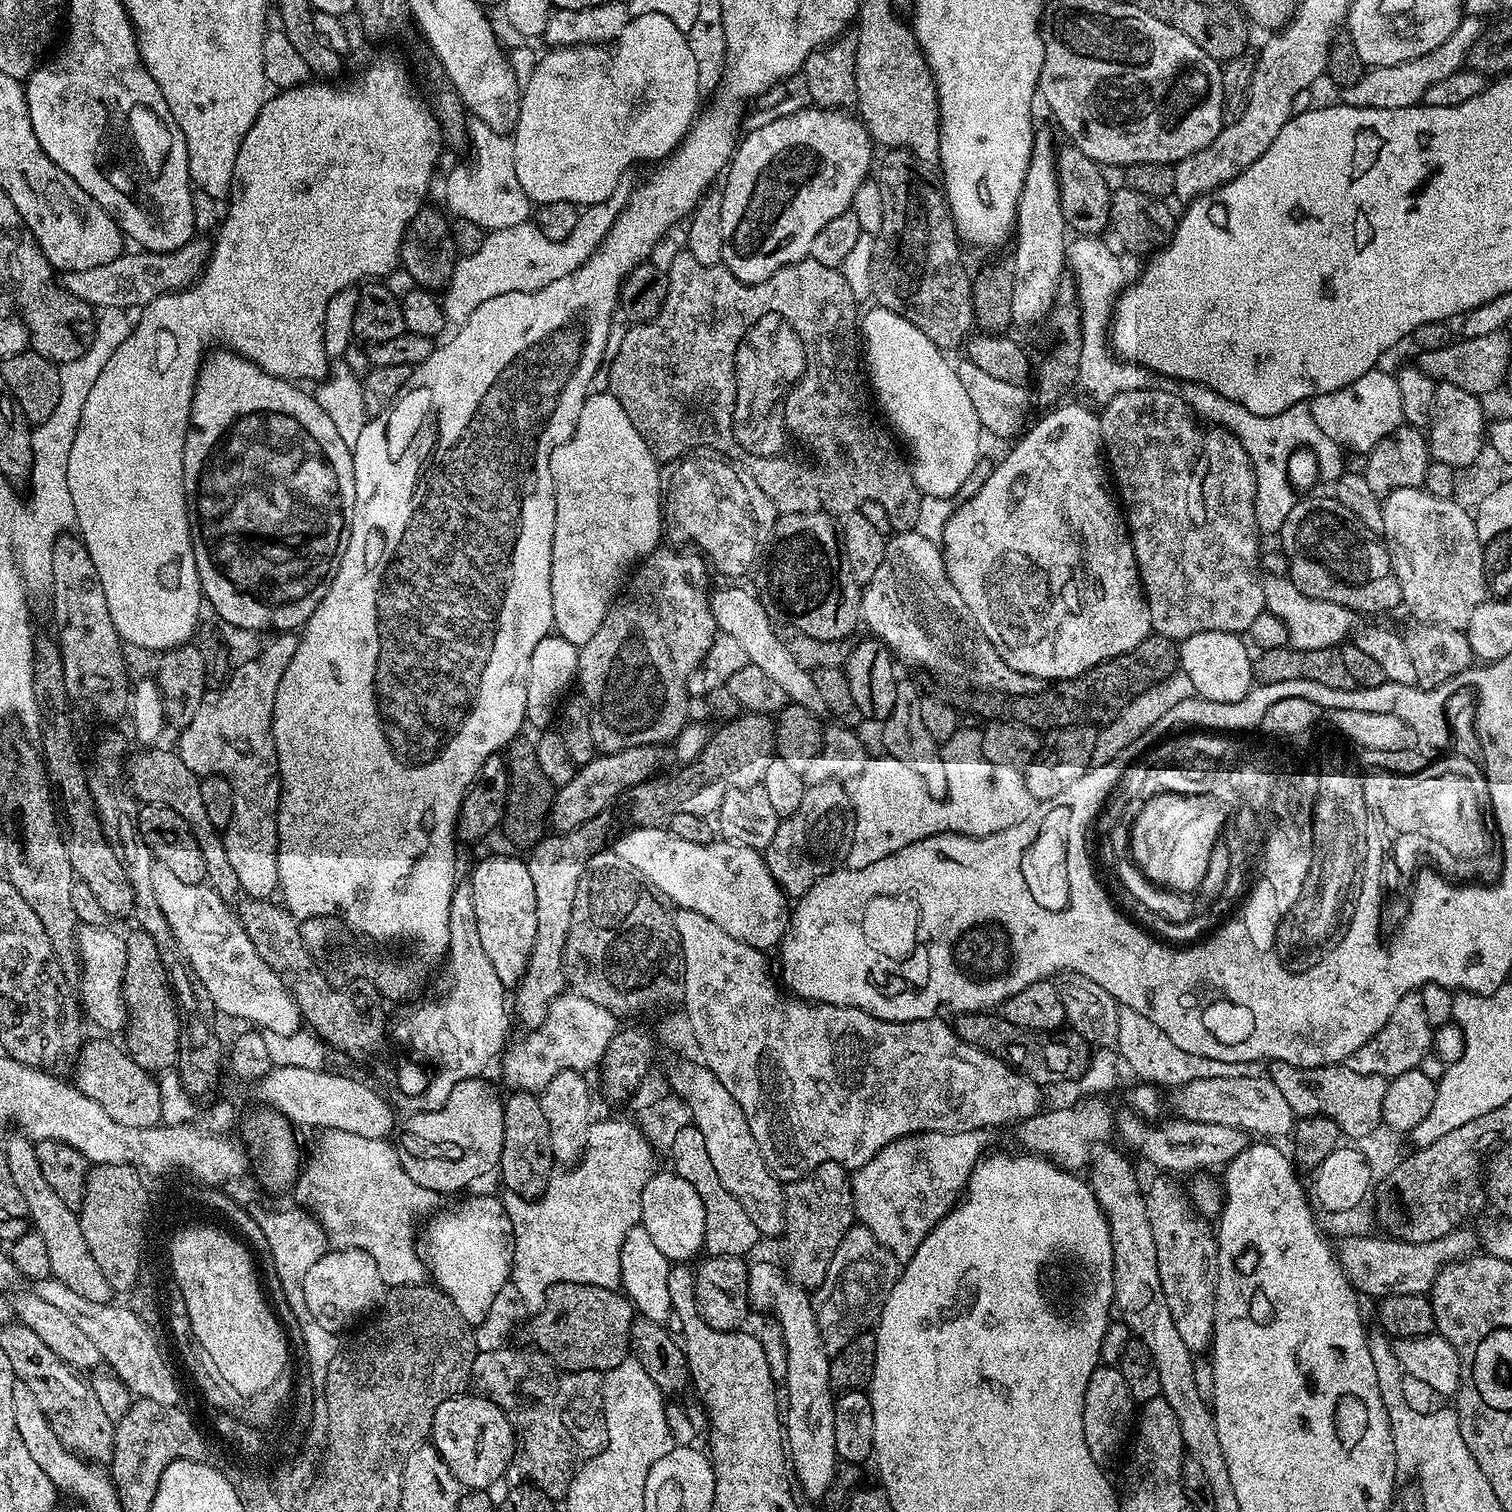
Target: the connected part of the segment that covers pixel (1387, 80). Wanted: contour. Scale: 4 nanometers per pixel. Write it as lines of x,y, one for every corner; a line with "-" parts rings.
1465,15
1460,25
1442,42
1442,46
1434,46
1426,54
1418,58
1410,58
1394,66
1369,67
1361,77
1343,89
1343,103
1355,108
1377,108
1378,110
1398,110
1399,108
1414,108
1423,101
1426,90
1434,86
1434,82
1442,82
1450,74
1461,71
1468,59
1470,46
1480,37
1482,20
1479,16

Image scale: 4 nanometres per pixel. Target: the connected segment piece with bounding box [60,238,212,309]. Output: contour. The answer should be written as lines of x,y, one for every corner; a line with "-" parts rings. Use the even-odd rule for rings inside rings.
193,238
186,246
182,246
173,252
149,252
147,250
125,251
114,262
108,262
104,266
98,266
89,270
68,271
61,273
60,283
68,292
75,297
81,298
93,308
129,308
154,302
154,298
164,296
167,292
180,292
183,288
191,288
200,279
205,264
208,262
208,255
212,252
212,244
204,241
204,238

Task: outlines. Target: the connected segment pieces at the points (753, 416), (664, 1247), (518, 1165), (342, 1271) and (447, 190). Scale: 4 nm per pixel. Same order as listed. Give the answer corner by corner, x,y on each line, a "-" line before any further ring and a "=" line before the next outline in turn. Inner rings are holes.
805,258
787,264
785,268
762,282
743,284
741,280
734,278
734,274
730,274
730,270
724,267
723,263
702,266
702,262
691,262
688,269
680,268
679,262
672,260
668,268
666,272
668,293
662,302
662,310
645,324
631,325
627,329
629,332
621,338
616,353
614,348
606,364
607,391
611,392
614,398
618,398
630,422
634,422
634,430
642,434
652,457
657,462
664,460
676,462
687,457
693,450
711,450
727,458
733,465
739,466
746,474
750,474
762,488
763,493
770,496
780,514
785,512
843,514
857,511
862,502
882,502
886,514
890,514
893,533
913,531
918,521
922,493
914,482
911,467
906,463
905,457
904,460
900,457
900,452
896,449
897,441
895,439
892,441
888,437
889,429
883,423
880,425
868,409
870,396
866,391
866,376
862,371
862,356
858,351
858,312
856,316
858,301
854,298
854,294
850,294
850,286
846,286
846,278
840,275
840,269
822,266
822,262
=
674,1170
653,1171
646,1182
640,1195
640,1224
668,1261
688,1262
691,1256
701,1255
706,1234
706,1210
702,1198
698,1198
698,1190
=
513,1091
512,1097
504,1100
504,1133
502,1134
502,1154
498,1173
504,1179
504,1188
509,1192
534,1200
543,1194
554,1171
554,1161
550,1150
550,1126
546,1126
546,1114
542,1114
540,1097
534,1092
=
363,1248
328,1250
310,1266
305,1278
305,1296
310,1313
314,1314
319,1325
335,1333
351,1320
358,1319
363,1312
371,1313
383,1301
385,1291
374,1258
370,1258
=
476,117
468,121
467,137
469,145
472,144
476,150
474,162
472,166
456,167
447,176
444,184
445,209
450,214
452,212
453,217
466,219
486,232
527,223
530,201
513,172
511,139

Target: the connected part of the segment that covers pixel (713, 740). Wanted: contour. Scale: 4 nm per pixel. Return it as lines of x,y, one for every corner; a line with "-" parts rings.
740,714
729,719
728,724
721,726
717,732
713,731
708,737
708,744
700,751
700,756
691,764
685,764
673,774
669,780
656,780
645,782
631,789
632,801
628,804
628,816
633,825
659,825
667,821
674,814
698,814
708,818
719,813
722,806
722,798
732,788
754,788
761,783
766,766
774,756
776,747
776,726
769,717
757,716
755,714

